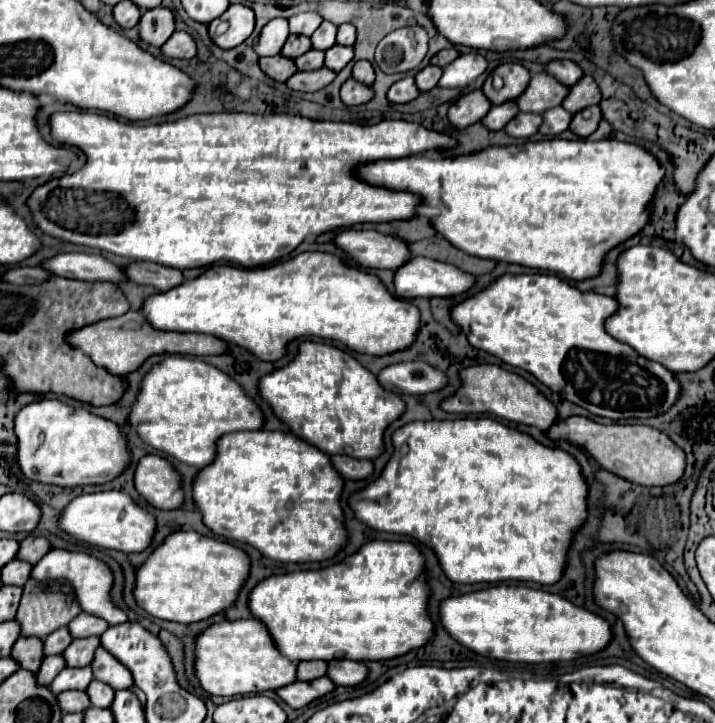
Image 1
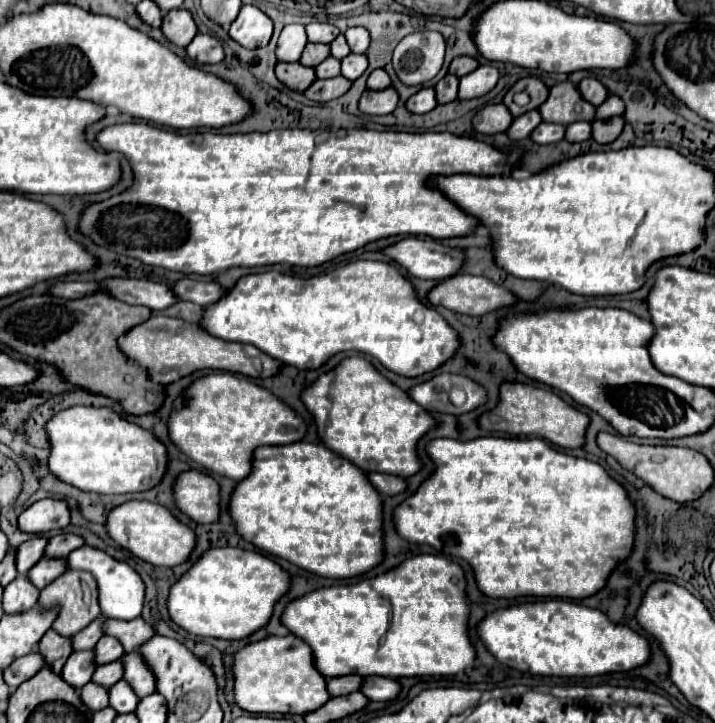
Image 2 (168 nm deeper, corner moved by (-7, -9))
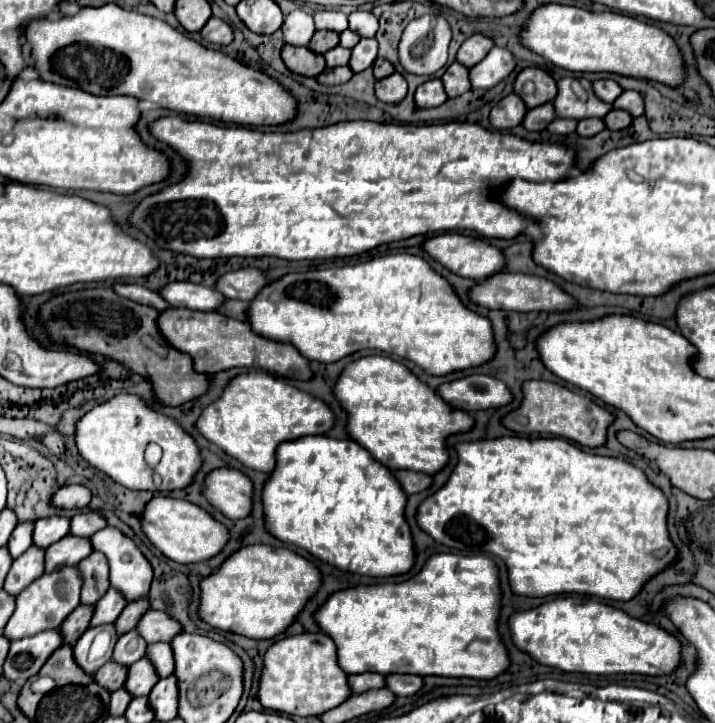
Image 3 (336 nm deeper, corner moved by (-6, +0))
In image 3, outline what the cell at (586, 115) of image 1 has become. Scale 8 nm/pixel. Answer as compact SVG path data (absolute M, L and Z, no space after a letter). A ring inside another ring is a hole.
M610 110L604 116L604 124L608 130L622 130L630 126L630 122L632 122L632 116L626 110Z

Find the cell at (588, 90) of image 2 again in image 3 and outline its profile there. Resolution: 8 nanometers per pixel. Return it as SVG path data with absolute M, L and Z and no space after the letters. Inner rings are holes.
M596 80L592 84L592 88L594 88L596 96L604 102L614 102L622 94L622 88L614 80Z

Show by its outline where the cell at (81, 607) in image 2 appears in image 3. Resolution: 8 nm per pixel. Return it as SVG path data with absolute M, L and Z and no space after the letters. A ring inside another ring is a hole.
M92 552L88 558L84 558L80 564L76 564L80 578L82 578L82 594L80 604L94 606L100 596L104 596L110 588L108 584L108 562L104 560L104 554Z

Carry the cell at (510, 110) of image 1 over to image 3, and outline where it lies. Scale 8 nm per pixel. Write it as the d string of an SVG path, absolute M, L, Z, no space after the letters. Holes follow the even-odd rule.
M546 102L538 108L530 108L522 120L522 126L526 130L532 130L532 132L538 132L538 130L544 130L552 120L556 118L554 114L554 108L552 108L552 102Z

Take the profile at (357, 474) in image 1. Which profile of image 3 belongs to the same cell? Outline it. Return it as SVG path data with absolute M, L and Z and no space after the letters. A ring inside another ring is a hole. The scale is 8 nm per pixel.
M394 470L394 478L400 482L400 486L406 494L422 492L432 484L432 476L428 476L424 472L414 472L414 470Z

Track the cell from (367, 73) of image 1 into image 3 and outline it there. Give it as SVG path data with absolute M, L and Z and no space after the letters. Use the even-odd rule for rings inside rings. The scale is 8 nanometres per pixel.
M378 58L378 60L374 62L374 78L380 80L380 78L386 78L386 76L390 76L390 74L394 74L394 66L392 66L388 60Z

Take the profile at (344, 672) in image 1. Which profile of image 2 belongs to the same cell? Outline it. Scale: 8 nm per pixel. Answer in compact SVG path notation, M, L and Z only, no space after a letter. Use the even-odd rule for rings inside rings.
M365 677L361 693L371 701L393 701L401 693L401 683L389 677Z

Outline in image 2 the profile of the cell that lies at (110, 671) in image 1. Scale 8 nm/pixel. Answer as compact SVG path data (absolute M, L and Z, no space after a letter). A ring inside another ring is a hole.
M127 653L121 659L125 663L123 679L133 687L139 697L147 697L157 691L155 677L153 673L149 673L149 665L145 665L145 659L139 653Z

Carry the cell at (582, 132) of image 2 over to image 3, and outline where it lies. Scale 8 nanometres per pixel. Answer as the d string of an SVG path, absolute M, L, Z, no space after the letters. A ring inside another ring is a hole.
M584 118L578 122L578 128L576 128L580 136L594 136L600 130L604 130L604 122L600 118Z

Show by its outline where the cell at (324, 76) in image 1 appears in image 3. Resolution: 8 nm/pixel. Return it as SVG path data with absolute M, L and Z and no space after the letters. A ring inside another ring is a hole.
M338 66L338 68L332 68L332 70L326 70L322 72L320 76L316 76L316 80L320 84L326 84L326 86L334 86L334 84L344 84L352 78L352 70L348 66Z

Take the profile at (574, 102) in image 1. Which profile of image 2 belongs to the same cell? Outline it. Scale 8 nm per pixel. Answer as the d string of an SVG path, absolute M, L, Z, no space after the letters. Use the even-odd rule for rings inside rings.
M611 95L607 97L607 101L603 105L597 107L597 119L603 119L603 117L615 117L615 115L623 115L625 113L625 103L621 97L617 95Z

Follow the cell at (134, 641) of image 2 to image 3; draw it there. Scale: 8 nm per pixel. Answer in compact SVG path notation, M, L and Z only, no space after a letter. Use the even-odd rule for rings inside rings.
M150 610L138 620L136 632L148 644L168 642L168 640L172 640L172 636L176 636L180 632L180 624L174 618L170 618L168 614L160 612L160 610Z

